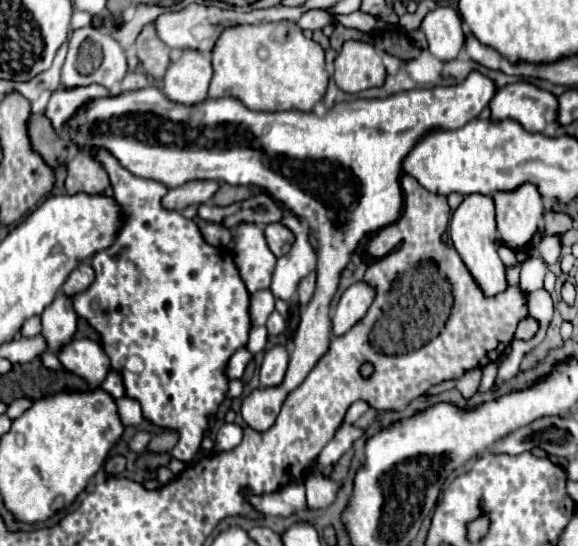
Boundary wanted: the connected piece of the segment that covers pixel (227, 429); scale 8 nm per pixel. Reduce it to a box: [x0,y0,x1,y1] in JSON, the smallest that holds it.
[215,423,243,451]

